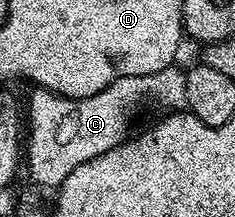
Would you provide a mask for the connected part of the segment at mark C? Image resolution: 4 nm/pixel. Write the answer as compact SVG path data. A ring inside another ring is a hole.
M172 65L161 69L157 73L149 73L148 75L142 75L141 77L121 77L117 81L113 81L105 89L101 89L101 93L97 93L93 97L81 97L80 99L70 99L64 95L58 95L52 91L46 91L43 87L35 87L32 90L31 95L31 127L29 123L29 135L31 131L31 137L29 143L25 149L25 171L31 174L31 179L35 183L40 183L43 187L51 187L51 189L57 189L65 181L65 177L69 177L69 173L73 173L73 169L77 169L77 165L85 165L85 161L93 161L93 157L101 157L101 153L109 153L109 149L119 146L120 143L124 142L125 136L128 134L127 126L131 123L131 115L135 115L139 110L142 109L146 103L160 103L161 106L167 107L163 109L179 109L184 106L187 102L187 94L185 93L185 81L187 80L186 74L181 70L178 71L178 66Z

